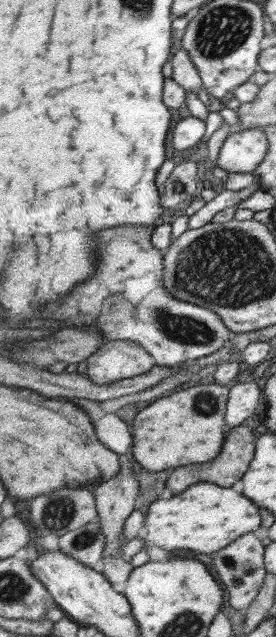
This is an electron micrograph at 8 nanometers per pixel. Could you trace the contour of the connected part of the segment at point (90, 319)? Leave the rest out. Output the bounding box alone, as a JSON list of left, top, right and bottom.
[47,225,231,367]

